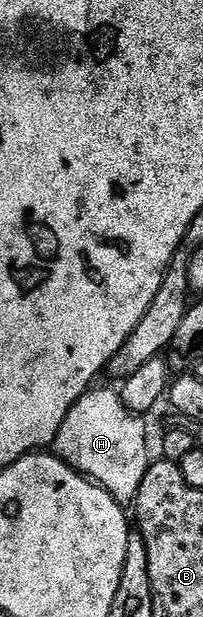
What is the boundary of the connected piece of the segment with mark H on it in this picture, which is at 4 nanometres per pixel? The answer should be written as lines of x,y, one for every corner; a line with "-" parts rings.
98,388
87,390
73,405
50,449
56,457
108,490
119,505
128,507
133,504
140,483
152,464
145,420
123,405
117,390

